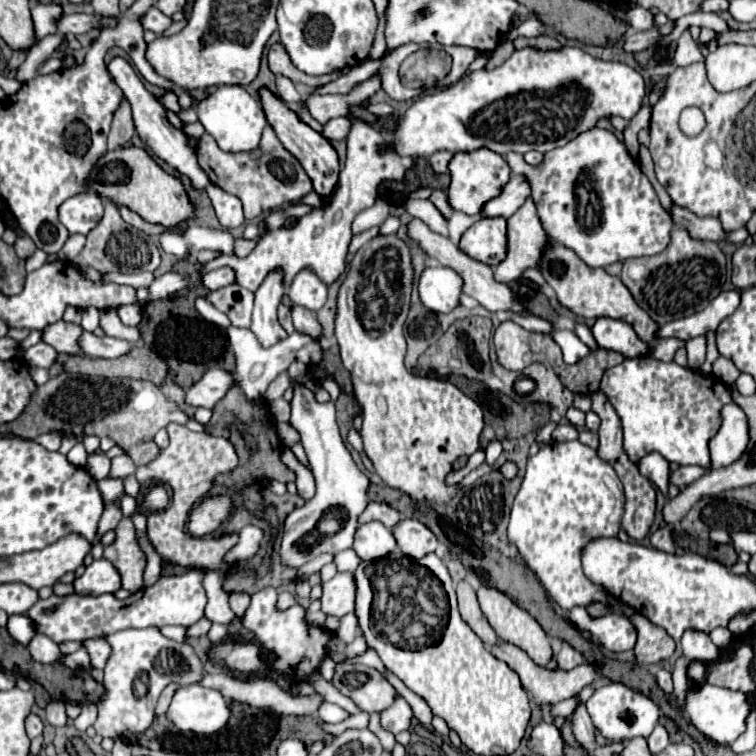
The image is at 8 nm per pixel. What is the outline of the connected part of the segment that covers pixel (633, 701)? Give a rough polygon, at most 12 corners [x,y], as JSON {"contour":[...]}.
{"contour":[[620,682],[586,702],[602,736],[648,738],[660,716],[648,696]]}

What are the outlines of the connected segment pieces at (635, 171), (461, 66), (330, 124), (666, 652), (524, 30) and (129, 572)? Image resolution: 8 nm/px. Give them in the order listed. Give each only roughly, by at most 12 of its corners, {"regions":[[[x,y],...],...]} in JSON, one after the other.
{"regions":[[[592,128],[536,168],[546,234],[598,268],[674,226],[638,162]],[[446,46],[452,70],[446,86],[458,82],[480,52],[466,46]],[[334,118],[324,124],[326,140],[342,142],[348,136],[348,120]],[[632,614],[638,664],[672,656],[674,640],[646,616]],[[530,16],[520,28],[512,28],[508,38],[540,36],[546,26]],[[120,520],[104,556],[122,576],[122,588],[144,588],[146,554],[132,520]]]}

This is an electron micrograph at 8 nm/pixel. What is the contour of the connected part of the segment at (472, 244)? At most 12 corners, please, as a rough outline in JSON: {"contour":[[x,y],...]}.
{"contour":[[476,220],[460,250],[488,266],[506,258],[506,220]]}

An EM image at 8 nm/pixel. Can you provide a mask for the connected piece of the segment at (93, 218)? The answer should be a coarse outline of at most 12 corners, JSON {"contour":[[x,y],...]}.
{"contour":[[94,192],[68,198],[60,222],[68,232],[86,236],[104,212]]}

